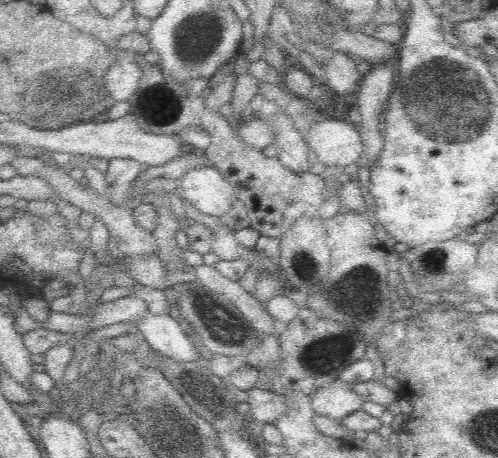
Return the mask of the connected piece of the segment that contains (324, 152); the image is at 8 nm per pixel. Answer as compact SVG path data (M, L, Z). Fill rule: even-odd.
M322 119L304 130L312 159L326 166L347 167L356 164L362 155L362 138L356 125L350 121Z

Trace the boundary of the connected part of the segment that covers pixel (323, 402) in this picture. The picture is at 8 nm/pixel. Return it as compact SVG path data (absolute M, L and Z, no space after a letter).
M334 381L319 388L311 396L311 405L316 415L327 416L340 422L362 407L363 400L349 384Z

